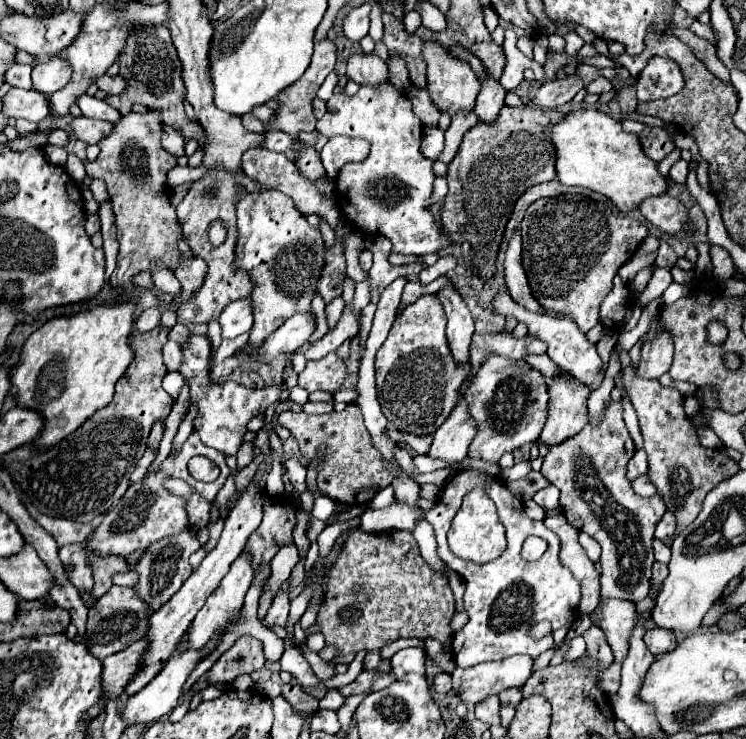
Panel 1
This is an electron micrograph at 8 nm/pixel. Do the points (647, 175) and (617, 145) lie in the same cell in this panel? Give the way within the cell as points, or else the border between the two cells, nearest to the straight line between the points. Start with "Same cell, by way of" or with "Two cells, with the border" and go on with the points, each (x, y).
Same cell, by way of (629, 164)

